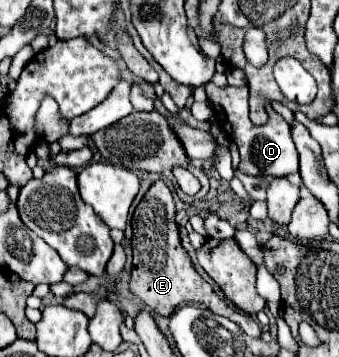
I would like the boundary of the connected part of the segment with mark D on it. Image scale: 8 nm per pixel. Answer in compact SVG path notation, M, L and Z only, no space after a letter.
M206 83L206 95L208 101L214 107L214 115L218 115L222 129L226 129L228 137L234 139L234 143L238 145L240 151L240 171L248 173L248 175L274 175L274 177L286 177L290 173L298 173L298 151L296 145L292 141L292 131L290 125L276 113L276 111L268 111L268 123L258 127L248 119L248 89L246 85L242 87L216 87L212 83Z

